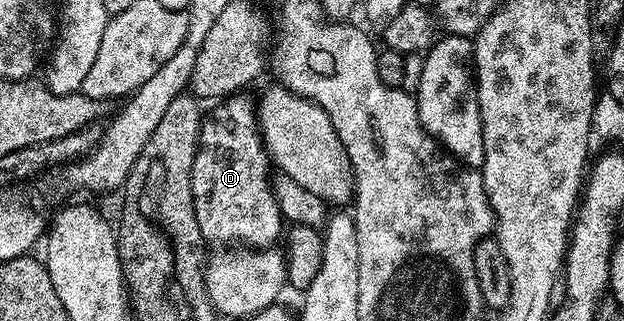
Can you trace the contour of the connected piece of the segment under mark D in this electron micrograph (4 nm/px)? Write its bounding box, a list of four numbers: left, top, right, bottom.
[191,94,283,250]

